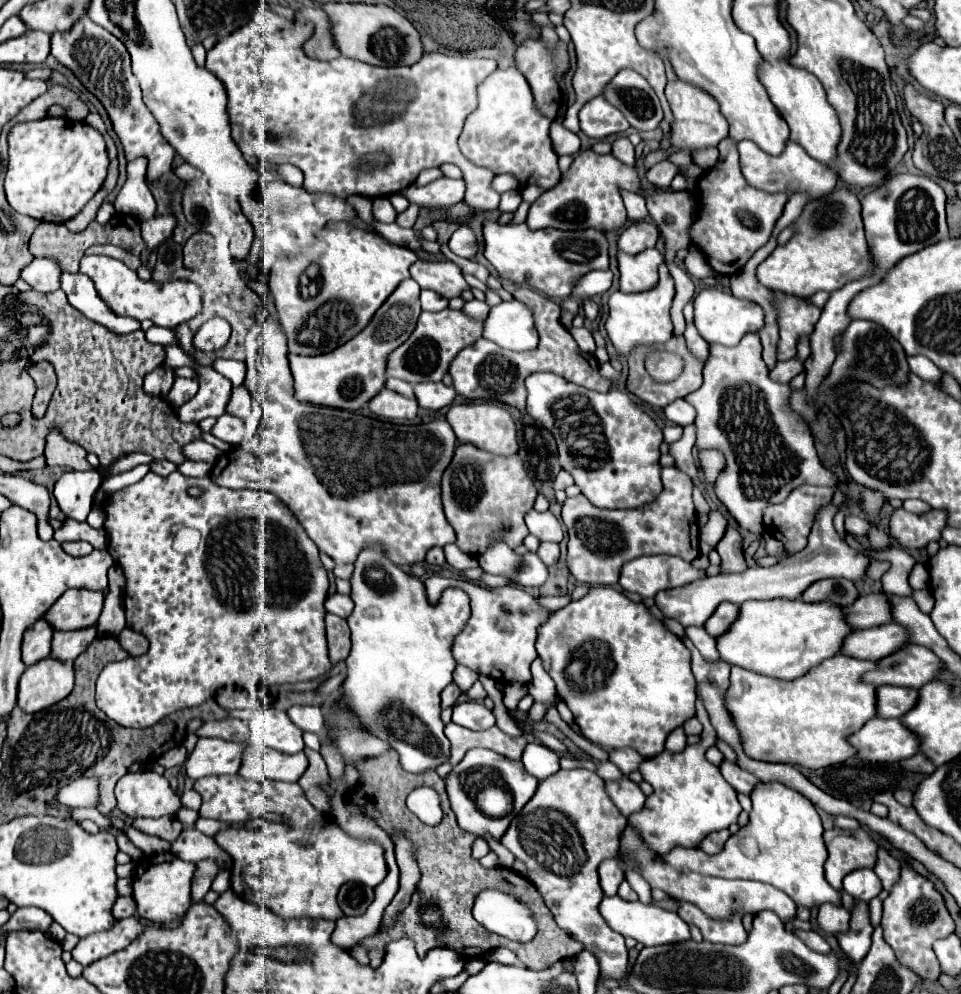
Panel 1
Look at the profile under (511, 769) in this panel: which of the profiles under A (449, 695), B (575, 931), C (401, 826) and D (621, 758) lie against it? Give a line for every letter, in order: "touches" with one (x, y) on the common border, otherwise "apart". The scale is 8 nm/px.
A: apart
B: touches (520, 811)
C: touches (453, 811)
D: apart

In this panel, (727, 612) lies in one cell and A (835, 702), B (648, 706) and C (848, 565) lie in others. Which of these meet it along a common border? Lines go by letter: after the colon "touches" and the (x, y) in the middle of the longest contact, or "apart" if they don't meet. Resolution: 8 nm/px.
A: apart
B: apart
C: touches (717, 607)

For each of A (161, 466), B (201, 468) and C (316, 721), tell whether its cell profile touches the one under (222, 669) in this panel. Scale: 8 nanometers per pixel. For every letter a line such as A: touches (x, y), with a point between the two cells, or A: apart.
A: touches (162, 475)
B: touches (190, 477)
C: apart

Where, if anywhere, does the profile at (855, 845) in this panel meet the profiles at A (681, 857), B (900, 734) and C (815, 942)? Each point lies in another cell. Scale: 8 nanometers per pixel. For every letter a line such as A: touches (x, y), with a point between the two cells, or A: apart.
A: touches (824, 864)
B: apart
C: apart

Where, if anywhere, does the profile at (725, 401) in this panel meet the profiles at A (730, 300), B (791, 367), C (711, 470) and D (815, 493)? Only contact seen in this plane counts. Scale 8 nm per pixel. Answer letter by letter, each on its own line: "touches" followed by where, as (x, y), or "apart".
A: touches (736, 343)
B: touches (775, 380)
C: touches (723, 459)
D: touches (788, 495)

